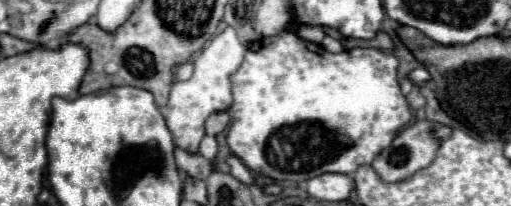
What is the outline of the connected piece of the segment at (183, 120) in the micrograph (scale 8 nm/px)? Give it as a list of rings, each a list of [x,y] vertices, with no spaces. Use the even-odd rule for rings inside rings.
[[[227,26],[221,34],[217,34],[207,48],[199,54],[199,58],[193,62],[195,72],[187,82],[173,82],[169,102],[161,110],[163,118],[167,122],[167,128],[173,134],[173,140],[179,148],[197,154],[199,142],[205,136],[205,120],[219,110],[229,110],[233,102],[231,92],[231,76],[239,70],[239,64],[243,62],[243,56],[247,52],[247,46],[243,46],[237,38],[237,32]]]

